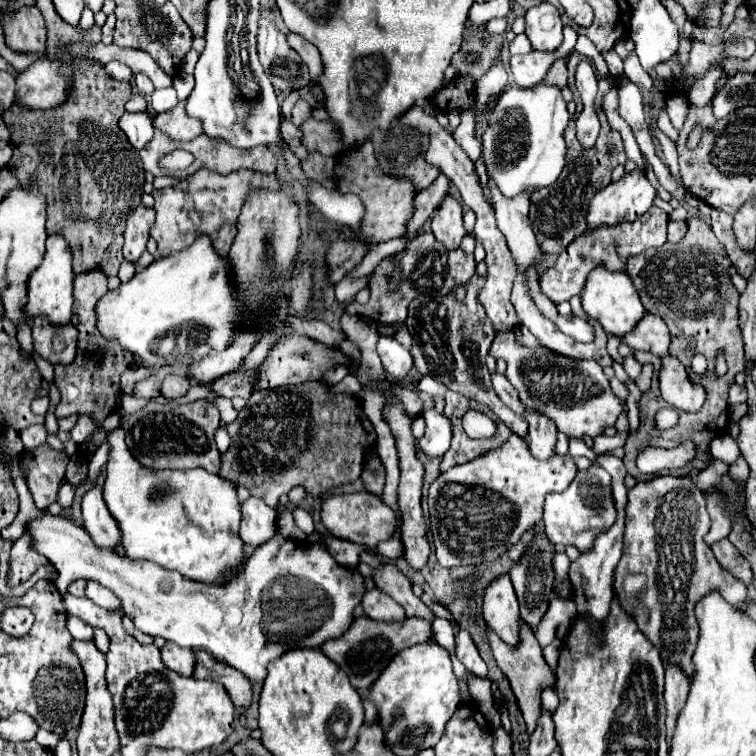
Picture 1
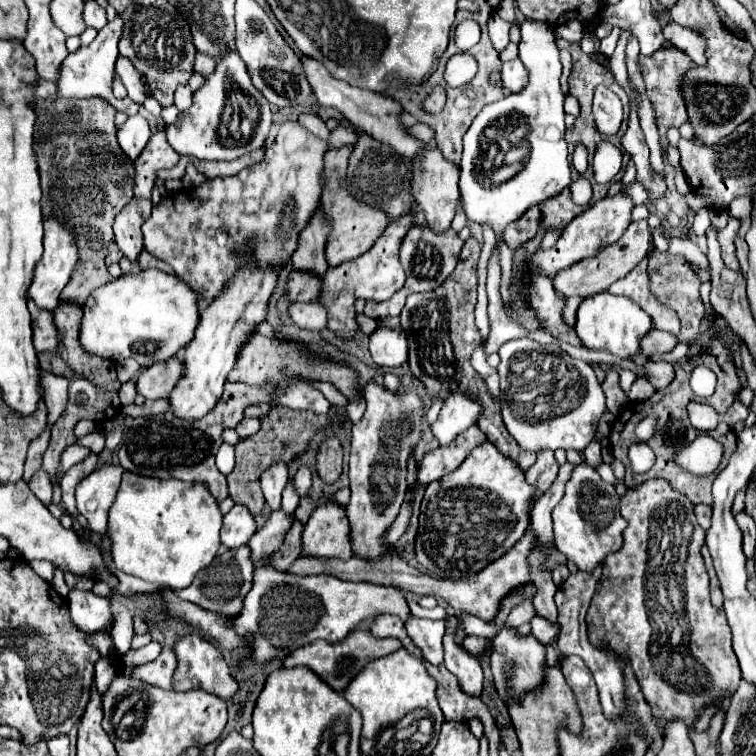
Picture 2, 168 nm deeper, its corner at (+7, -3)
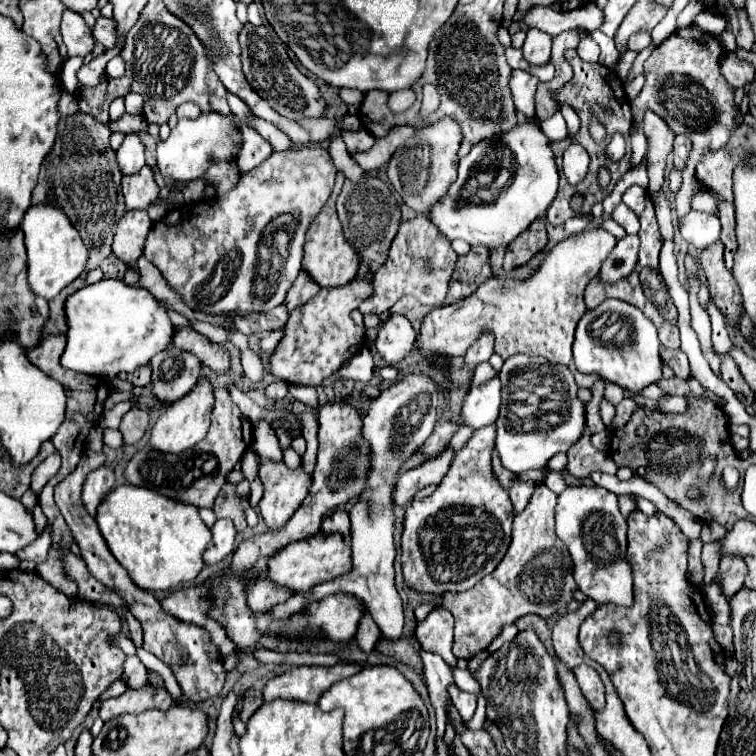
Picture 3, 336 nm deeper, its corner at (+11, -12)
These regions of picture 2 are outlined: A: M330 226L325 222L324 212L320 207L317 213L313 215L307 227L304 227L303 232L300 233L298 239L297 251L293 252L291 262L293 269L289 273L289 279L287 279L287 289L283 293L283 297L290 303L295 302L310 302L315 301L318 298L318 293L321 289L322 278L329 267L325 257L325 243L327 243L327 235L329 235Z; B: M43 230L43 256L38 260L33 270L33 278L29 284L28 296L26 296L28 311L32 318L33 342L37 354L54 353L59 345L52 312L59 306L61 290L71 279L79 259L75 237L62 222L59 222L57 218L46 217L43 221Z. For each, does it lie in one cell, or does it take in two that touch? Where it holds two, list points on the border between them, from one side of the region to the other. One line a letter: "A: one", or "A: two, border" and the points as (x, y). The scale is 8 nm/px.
A: two, border (295, 270), (305, 270), (321, 278)
B: two, border (28, 296), (39, 306), (51, 312)

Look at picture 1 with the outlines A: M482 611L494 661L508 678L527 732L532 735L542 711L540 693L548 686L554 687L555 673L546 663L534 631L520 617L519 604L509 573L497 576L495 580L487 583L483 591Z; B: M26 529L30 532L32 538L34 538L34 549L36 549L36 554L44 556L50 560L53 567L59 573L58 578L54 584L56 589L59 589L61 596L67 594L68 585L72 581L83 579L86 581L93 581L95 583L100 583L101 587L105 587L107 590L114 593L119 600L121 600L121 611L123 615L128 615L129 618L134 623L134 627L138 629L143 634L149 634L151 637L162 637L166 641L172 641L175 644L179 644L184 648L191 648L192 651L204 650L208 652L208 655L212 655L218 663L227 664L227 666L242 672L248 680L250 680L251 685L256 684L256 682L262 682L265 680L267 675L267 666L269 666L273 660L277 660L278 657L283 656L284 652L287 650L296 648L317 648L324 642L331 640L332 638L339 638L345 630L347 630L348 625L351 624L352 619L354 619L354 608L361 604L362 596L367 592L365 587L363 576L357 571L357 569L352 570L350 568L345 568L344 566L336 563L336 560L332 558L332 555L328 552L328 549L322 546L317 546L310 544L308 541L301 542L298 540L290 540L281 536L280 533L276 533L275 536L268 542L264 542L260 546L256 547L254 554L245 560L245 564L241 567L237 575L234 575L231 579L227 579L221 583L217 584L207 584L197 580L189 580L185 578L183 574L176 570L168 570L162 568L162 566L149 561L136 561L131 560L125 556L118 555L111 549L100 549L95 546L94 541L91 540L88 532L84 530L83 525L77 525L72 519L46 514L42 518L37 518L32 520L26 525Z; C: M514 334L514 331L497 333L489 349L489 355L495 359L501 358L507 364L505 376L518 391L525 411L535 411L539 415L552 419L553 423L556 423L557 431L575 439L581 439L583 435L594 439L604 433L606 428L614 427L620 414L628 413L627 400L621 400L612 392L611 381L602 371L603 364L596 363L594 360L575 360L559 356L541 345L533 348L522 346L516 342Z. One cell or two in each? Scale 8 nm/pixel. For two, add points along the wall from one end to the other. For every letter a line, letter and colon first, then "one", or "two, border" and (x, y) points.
A: two, border (520, 618), (518, 620), (518, 641), (514, 645), (505, 642), (487, 627)
B: one
C: one

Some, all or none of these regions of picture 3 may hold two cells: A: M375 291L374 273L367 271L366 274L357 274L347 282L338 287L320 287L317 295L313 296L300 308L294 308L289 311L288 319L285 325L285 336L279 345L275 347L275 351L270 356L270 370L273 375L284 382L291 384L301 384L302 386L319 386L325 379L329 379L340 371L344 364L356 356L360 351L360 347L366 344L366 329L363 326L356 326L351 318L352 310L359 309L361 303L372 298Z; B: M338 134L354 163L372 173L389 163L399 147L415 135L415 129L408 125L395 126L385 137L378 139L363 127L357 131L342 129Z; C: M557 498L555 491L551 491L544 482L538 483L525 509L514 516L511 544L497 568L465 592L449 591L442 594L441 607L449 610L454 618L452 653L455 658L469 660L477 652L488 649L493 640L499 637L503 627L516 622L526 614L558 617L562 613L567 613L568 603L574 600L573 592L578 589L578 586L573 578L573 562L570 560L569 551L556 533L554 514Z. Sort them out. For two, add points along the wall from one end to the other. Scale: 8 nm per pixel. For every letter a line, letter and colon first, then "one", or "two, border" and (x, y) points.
A: one
B: two, border (374, 139), (368, 149), (350, 153)
C: one

